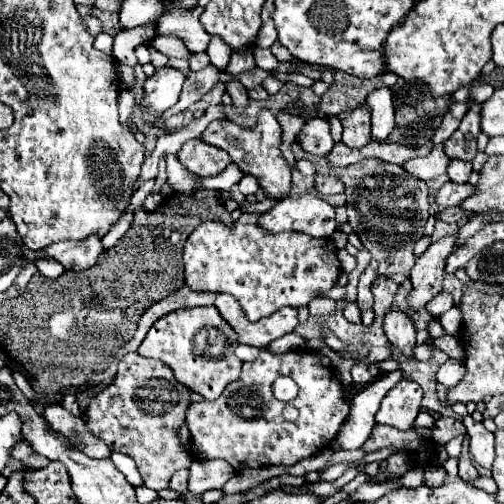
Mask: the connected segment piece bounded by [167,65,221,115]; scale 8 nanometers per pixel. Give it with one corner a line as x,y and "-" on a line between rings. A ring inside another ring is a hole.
209,65
197,73
191,73
185,81
185,87
181,91
181,97
177,101
175,107
171,107
167,111
167,115
173,115
173,113
179,113
179,111
185,111
187,107
191,107
193,103
197,103
205,93
209,93
217,81
219,81
219,75
221,71
215,67
215,65

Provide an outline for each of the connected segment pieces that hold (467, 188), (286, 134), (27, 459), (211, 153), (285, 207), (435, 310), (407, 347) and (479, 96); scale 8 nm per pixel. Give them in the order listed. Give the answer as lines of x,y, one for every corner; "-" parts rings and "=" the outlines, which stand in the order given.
447,181
439,191
437,191
437,203
441,209
449,205
461,205
463,199
471,197
475,193
475,185
471,183
453,183
=
279,111
277,113
277,121
281,123
283,127
283,155
289,163
289,167
295,165
295,157
293,157
293,151
291,151
291,145
295,143
295,137
299,135
301,127
305,125
307,117
299,115
299,113
293,113
293,111
=
21,441
21,443
13,449
13,457
19,459
23,465
27,465
27,467
31,467
31,469
41,469
43,465
49,465
49,459
43,457
43,455
39,455
39,453
35,453
27,441
=
201,139
187,141
179,149
177,159
185,169
189,169
191,173
197,173
197,177
215,177
231,163
231,157
227,155
227,151
215,145
203,143
=
303,193
279,201
271,211
263,213
259,225
269,233
303,231
311,237
331,237
335,223
335,209
319,199
317,193
=
441,291
441,293
439,293
437,297
433,297
425,307
427,307
427,311
437,319
437,317
441,317
445,311
449,311
453,305
455,305
453,297
451,297
449,293
=
389,307
383,317
383,329
387,331
387,339
393,347
401,349
405,355
413,355
415,345
415,325
407,311
401,307
=
479,79
473,83
473,87
471,87
471,99
473,101
487,101
495,91
493,91
495,87
491,87
491,85
487,85
487,83
481,83

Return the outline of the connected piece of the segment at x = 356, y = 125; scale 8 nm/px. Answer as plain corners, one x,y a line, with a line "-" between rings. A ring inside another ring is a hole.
365,105
339,113
339,119
343,123
343,143
351,149
359,149
373,141
371,137
371,115

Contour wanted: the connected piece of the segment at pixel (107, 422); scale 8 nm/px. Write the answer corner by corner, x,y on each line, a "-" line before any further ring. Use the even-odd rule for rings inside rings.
127,353
119,361
115,381
91,401
87,409
87,429
95,433
95,437
101,437
111,451
129,455
137,463
147,487
161,491
169,487
171,475
177,469
189,467
193,461
179,441
179,427
185,423
189,397
191,389
179,385
163,361

